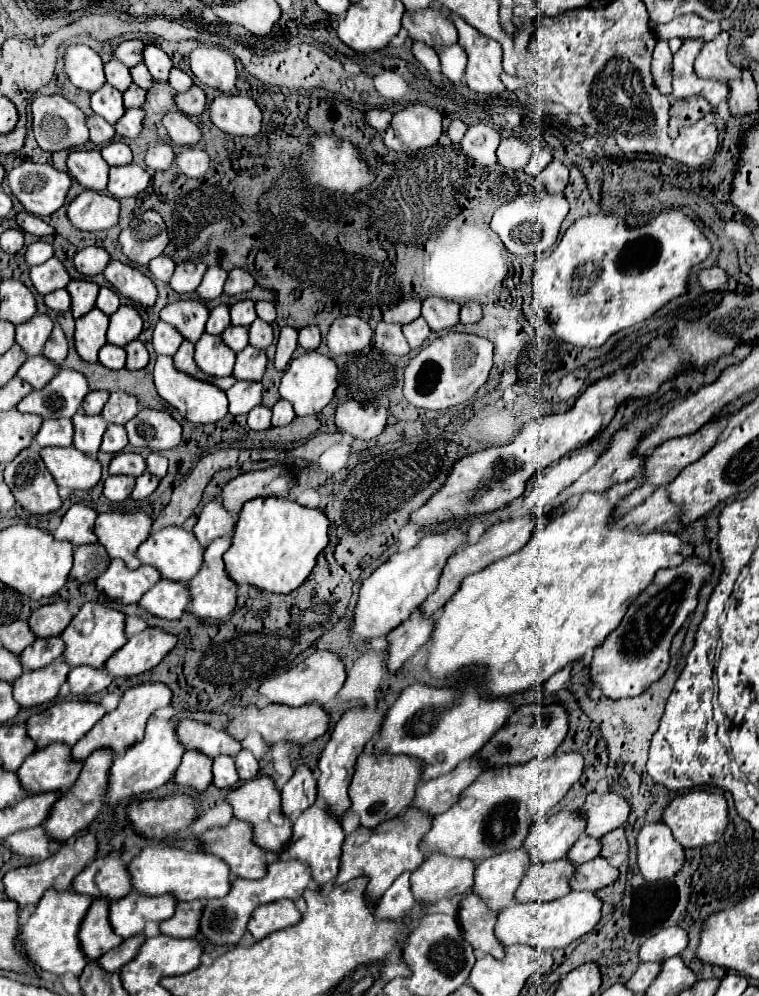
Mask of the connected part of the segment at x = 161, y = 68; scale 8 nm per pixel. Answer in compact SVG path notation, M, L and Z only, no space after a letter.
M146 45L144 63L156 81L168 81L168 75L172 69L172 59L158 45Z

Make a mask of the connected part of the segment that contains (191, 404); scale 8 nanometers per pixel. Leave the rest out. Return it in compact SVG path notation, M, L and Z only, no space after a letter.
M160 355L156 359L154 365L154 383L158 389L158 395L168 401L172 407L176 407L180 411L180 415L184 419L188 419L190 423L216 423L218 419L222 419L228 413L228 397L226 393L208 383L208 381L200 381L180 369L174 367L174 359L170 355Z

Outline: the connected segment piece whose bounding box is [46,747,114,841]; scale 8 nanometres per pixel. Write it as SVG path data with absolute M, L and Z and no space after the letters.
M108 747L96 749L96 751L84 761L82 773L80 773L80 777L76 779L76 783L74 783L68 791L64 791L64 793L60 795L60 799L54 803L54 807L52 807L52 811L50 811L50 817L48 817L48 821L46 821L46 831L48 831L50 837L54 837L54 839L58 839L58 841L68 841L68 839L72 839L76 833L84 831L84 829L98 817L98 813L100 813L102 807L104 807L112 761L114 761L114 753L112 753L112 749L108 749Z

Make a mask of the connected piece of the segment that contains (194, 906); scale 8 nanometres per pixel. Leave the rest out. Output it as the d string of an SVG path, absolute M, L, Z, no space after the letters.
M182 901L174 917L160 923L160 931L172 937L196 937L200 933L200 919L204 913L202 901Z

